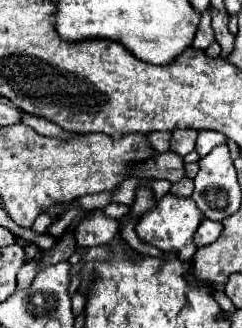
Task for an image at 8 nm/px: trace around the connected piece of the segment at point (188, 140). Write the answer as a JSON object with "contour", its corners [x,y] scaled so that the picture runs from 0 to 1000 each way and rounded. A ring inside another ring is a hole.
{"contour":[[[723,396],[707,409],[707,457],[740,476],[773,476],[798,463],[814,427],[814,396]]]}

